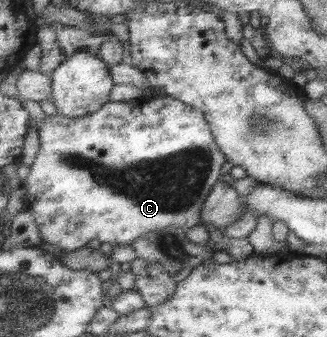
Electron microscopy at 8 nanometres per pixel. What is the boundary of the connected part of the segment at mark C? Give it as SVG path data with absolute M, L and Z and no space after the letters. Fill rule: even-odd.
M162 95L161 97L142 97L130 102L105 102L96 112L85 116L71 118L63 115L46 117L38 130L39 149L33 163L28 166L29 175L21 182L24 192L24 209L29 211L40 232L40 238L55 248L55 251L72 251L84 247L89 240L98 240L104 248L111 245L127 245L146 232L151 232L163 227L178 226L187 230L195 226L200 218L200 208L217 178L219 178L221 164L225 161L222 152L213 140L211 128L204 119L203 113L179 100Z

